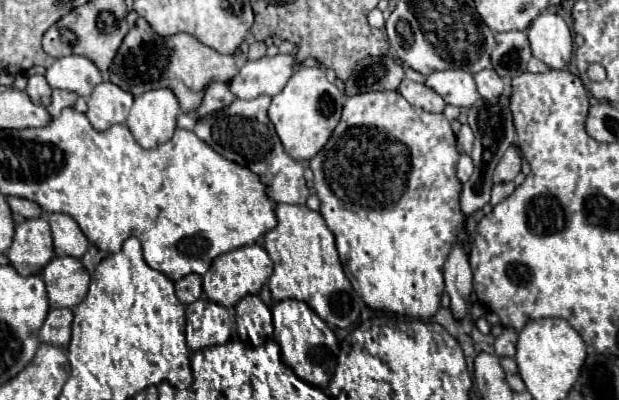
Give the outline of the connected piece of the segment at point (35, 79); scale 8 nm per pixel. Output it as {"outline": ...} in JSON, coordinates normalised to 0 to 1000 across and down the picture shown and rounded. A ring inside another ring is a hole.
{"outline":[[[50,188],[47,203],[44,203],[40,233],[50,243],[50,253],[57,263],[69,263],[69,268],[73,268],[73,233],[76,233],[76,263],[82,258],[82,218],[73,213],[69,188]]]}

